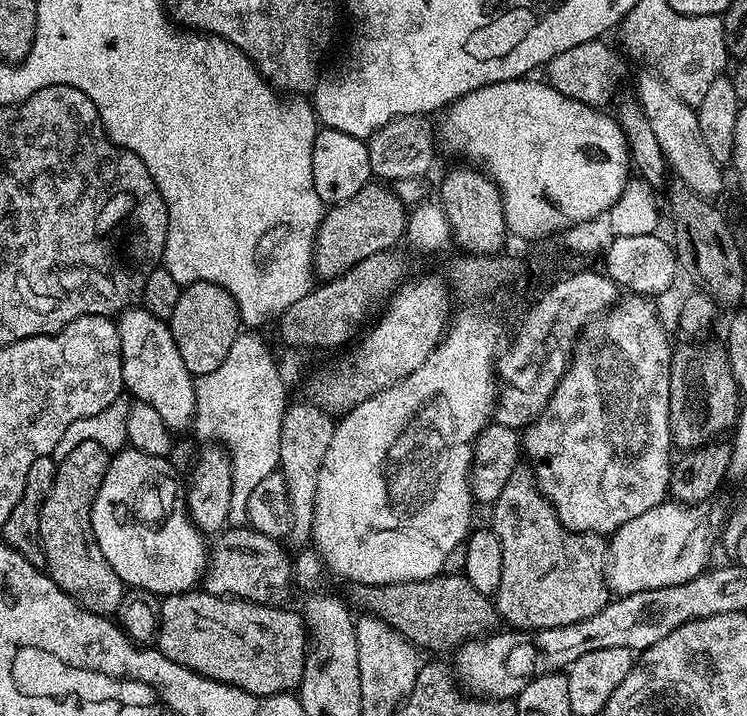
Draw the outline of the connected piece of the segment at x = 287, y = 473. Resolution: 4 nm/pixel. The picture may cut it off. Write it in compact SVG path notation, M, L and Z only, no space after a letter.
M315 403L292 404L284 409L282 418L282 438L280 439L280 467L288 491L289 513L292 516L290 540L296 546L305 545L312 534L314 518L314 494L318 488L318 470L322 470L322 458L326 458L326 446L330 438L334 420L329 413Z

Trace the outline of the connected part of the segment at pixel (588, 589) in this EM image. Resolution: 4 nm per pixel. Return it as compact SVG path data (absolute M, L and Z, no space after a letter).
M517 466L502 494L490 505L490 527L502 546L502 577L494 594L494 603L499 617L515 631L536 631L573 625L605 607L610 593L604 574L607 560L607 541L594 532L572 532L562 526L552 504L536 486L536 477L531 467Z

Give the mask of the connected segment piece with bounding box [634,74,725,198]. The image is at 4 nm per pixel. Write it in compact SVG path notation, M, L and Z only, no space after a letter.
M647 74L636 84L635 99L640 101L646 118L650 118L650 127L654 129L654 138L662 146L664 160L671 175L681 184L705 198L716 198L724 188L725 169L714 162L714 154L702 139L702 129L698 126L698 114L693 105L682 102L664 85L663 80L655 74Z

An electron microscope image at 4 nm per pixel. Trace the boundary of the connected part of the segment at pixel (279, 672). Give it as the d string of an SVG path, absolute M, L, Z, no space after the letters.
M193 590L190 592L179 592L173 596L165 596L159 601L159 633L158 651L166 658L170 658L178 666L182 666L191 672L197 672L199 676L205 676L211 680L216 680L220 684L229 684L235 688L246 690L252 696L273 696L279 692L292 692L297 687L304 673L304 657L310 643L308 634L304 626L304 617L299 611L287 612L287 607L273 606L270 604L252 604L249 600L234 600L222 596L211 596L209 592L203 590Z

